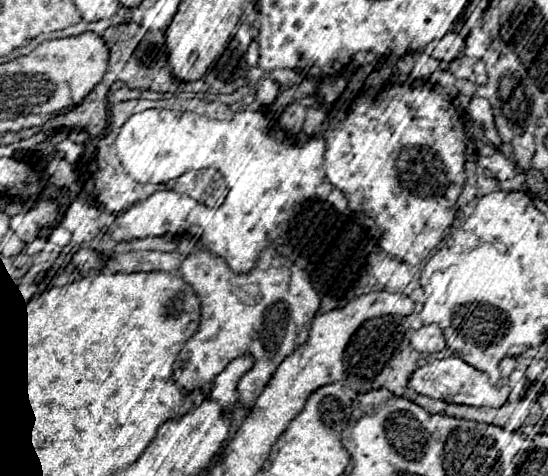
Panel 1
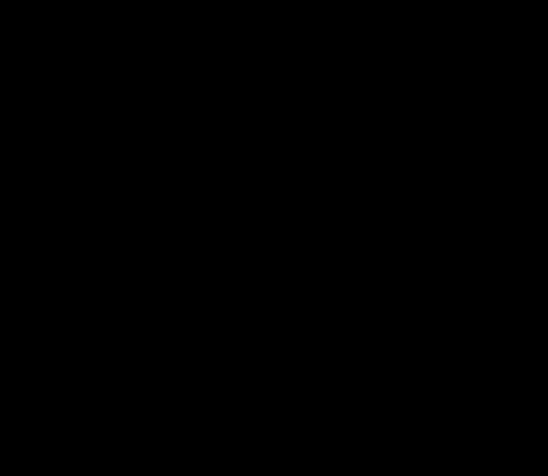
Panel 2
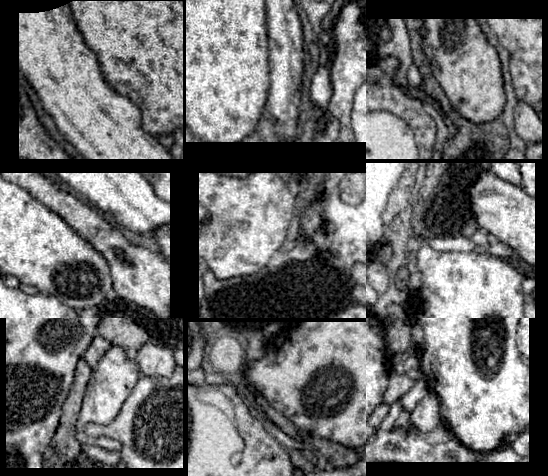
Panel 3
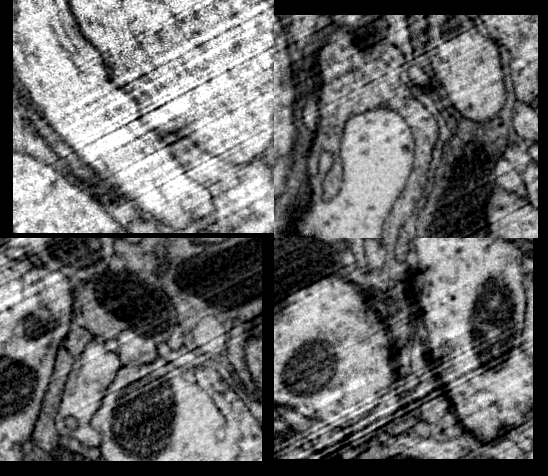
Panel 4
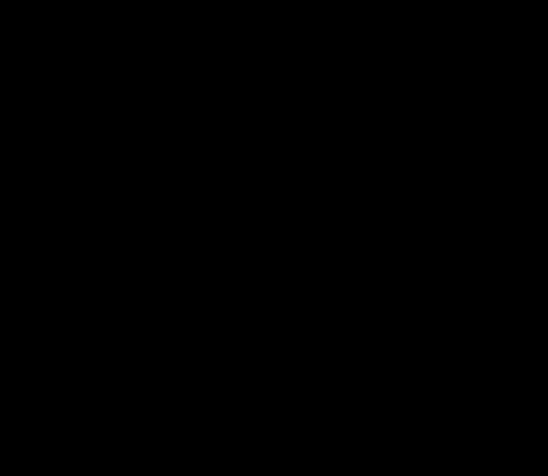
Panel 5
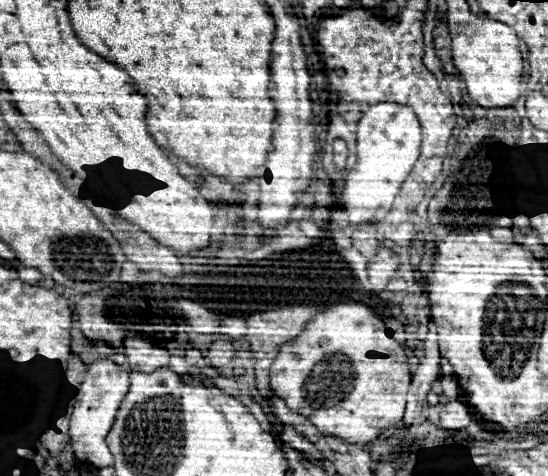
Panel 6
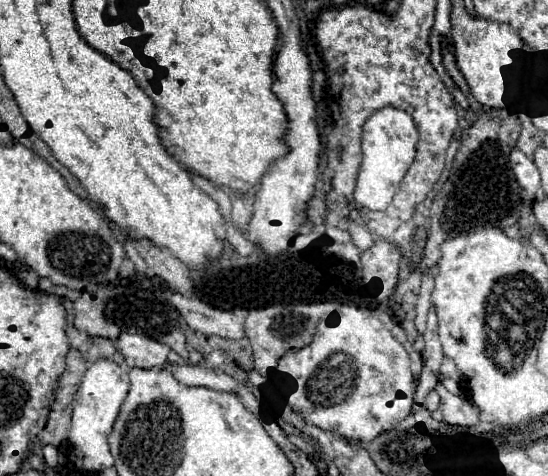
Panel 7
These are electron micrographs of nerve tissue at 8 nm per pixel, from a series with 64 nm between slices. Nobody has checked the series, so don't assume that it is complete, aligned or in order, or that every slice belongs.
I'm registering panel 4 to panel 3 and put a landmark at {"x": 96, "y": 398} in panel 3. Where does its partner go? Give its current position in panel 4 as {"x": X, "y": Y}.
{"x": 78, "y": 390}

